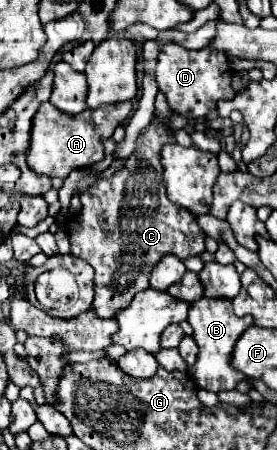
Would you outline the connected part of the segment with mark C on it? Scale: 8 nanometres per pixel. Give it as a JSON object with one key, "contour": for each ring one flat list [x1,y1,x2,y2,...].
{"contour":[[159,91,155,120,139,134,135,152,125,160,119,172,85,190,81,194,81,212,67,220,71,254,95,268,93,308,99,318,115,318,119,310,131,304,139,290,149,288,149,274,163,256,173,254,177,258,189,258,205,252,205,232,199,228,197,216,171,202,163,184,161,148,163,144,175,142,175,134,169,126,171,114,165,94]]}

